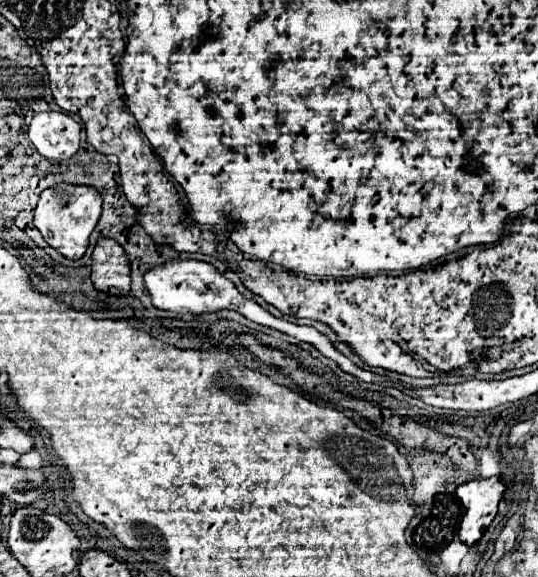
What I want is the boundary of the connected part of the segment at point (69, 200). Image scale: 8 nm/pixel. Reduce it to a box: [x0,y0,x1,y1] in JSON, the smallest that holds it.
[34,183,102,259]

